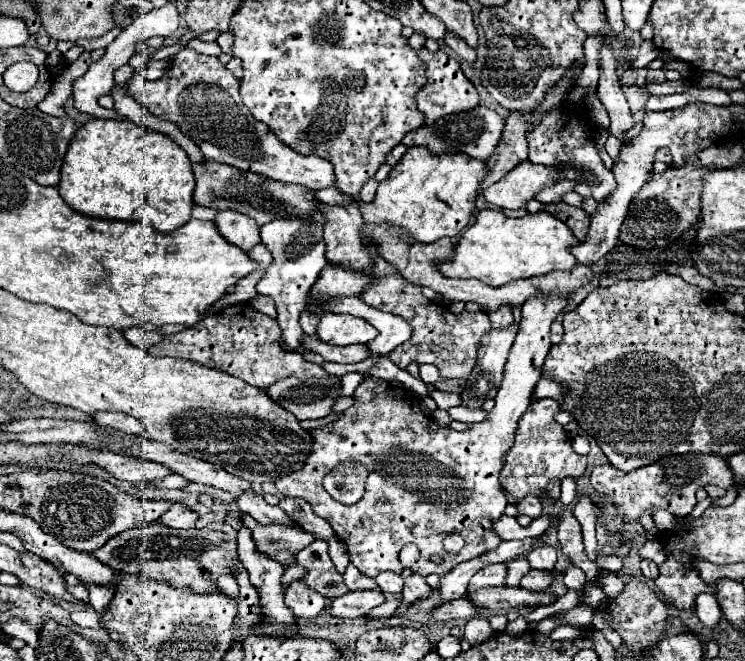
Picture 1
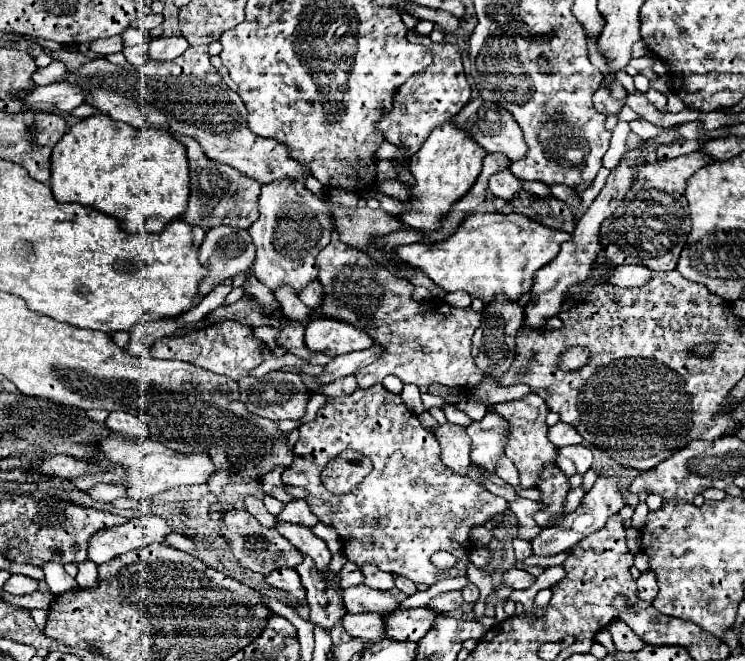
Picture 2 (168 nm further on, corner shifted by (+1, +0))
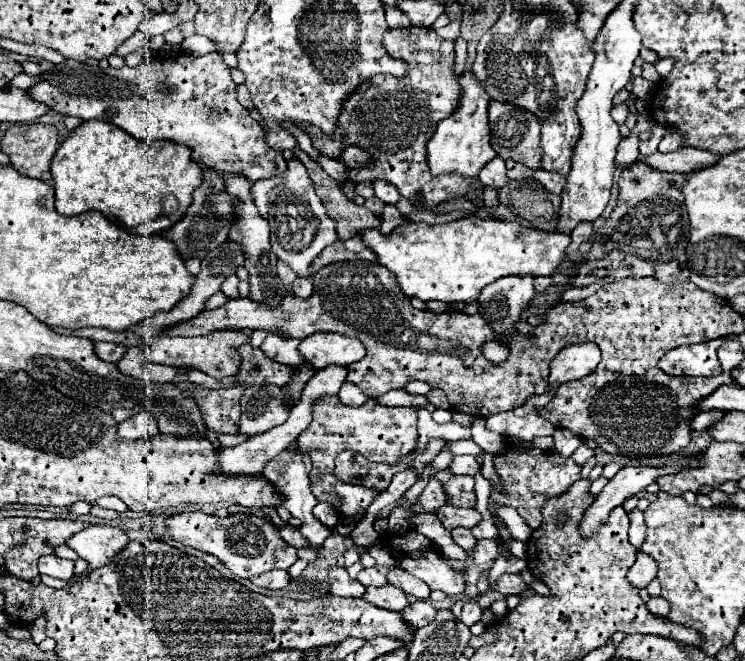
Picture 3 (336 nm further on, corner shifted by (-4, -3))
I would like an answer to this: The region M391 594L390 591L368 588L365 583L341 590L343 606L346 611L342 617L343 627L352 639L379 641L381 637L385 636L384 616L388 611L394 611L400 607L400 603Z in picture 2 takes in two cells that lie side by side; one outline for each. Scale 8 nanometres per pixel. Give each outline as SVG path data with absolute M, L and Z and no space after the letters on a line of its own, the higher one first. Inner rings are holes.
M365 583L341 590L343 606L349 614L394 611L400 603L391 594L390 591L368 588Z
M346 613L342 617L344 630L352 639L379 641L385 636L384 616L386 613Z

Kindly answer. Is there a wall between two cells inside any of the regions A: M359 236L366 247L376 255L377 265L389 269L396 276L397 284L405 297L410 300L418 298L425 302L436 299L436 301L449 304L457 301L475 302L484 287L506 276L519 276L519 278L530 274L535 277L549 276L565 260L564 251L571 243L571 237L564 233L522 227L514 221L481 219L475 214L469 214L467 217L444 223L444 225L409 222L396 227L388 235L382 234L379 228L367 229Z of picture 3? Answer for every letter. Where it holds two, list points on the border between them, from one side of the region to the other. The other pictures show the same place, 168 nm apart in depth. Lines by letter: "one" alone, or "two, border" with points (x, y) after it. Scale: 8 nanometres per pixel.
A: one

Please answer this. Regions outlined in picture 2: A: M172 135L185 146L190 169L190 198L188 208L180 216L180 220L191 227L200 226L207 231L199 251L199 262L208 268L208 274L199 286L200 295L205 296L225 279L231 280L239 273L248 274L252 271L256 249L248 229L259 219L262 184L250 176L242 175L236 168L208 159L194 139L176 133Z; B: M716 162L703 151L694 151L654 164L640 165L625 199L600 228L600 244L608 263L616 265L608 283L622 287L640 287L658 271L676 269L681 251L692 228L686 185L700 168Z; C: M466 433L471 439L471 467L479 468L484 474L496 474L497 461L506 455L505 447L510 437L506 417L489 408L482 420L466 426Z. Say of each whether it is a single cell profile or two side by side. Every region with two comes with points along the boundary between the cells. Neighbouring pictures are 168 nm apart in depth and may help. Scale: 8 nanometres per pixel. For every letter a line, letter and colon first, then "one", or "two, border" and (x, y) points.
A: two, border (247, 229), (221, 224), (211, 227), (207, 231)
B: two, border (617, 266), (619, 264), (641, 264), (649, 267), (654, 272)
C: one

